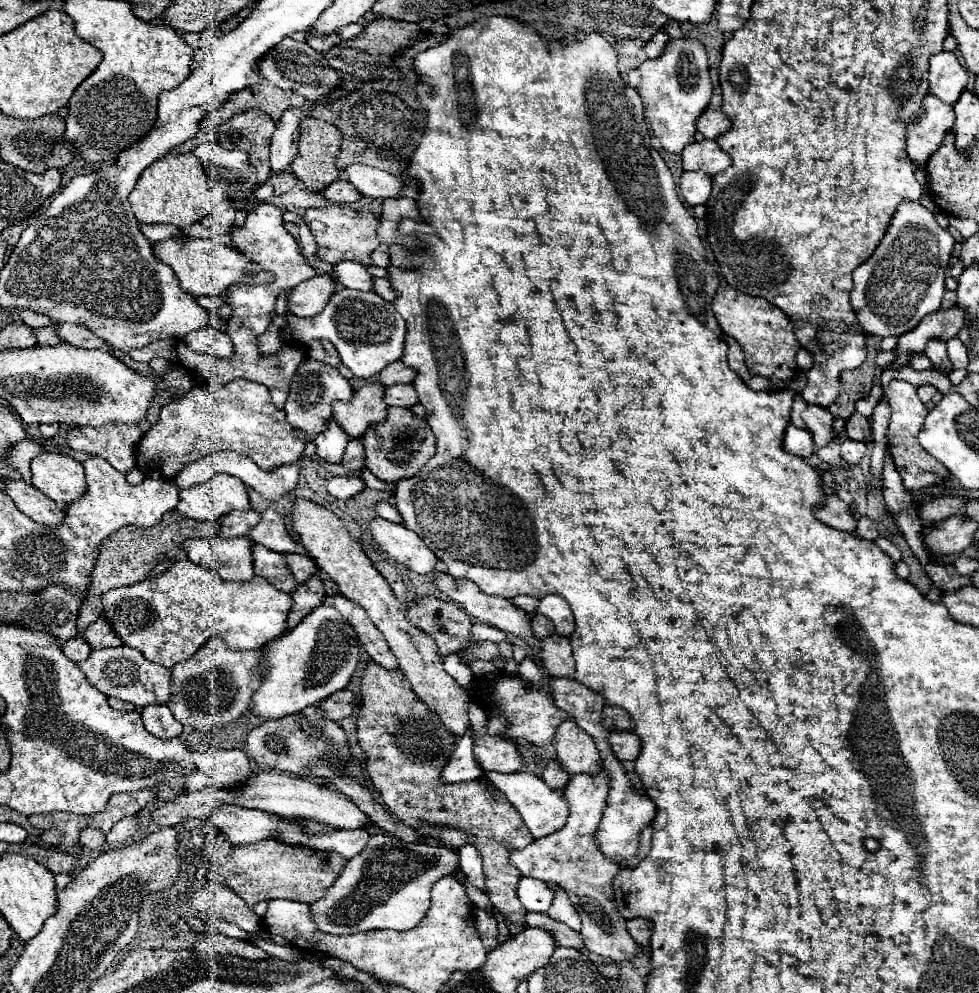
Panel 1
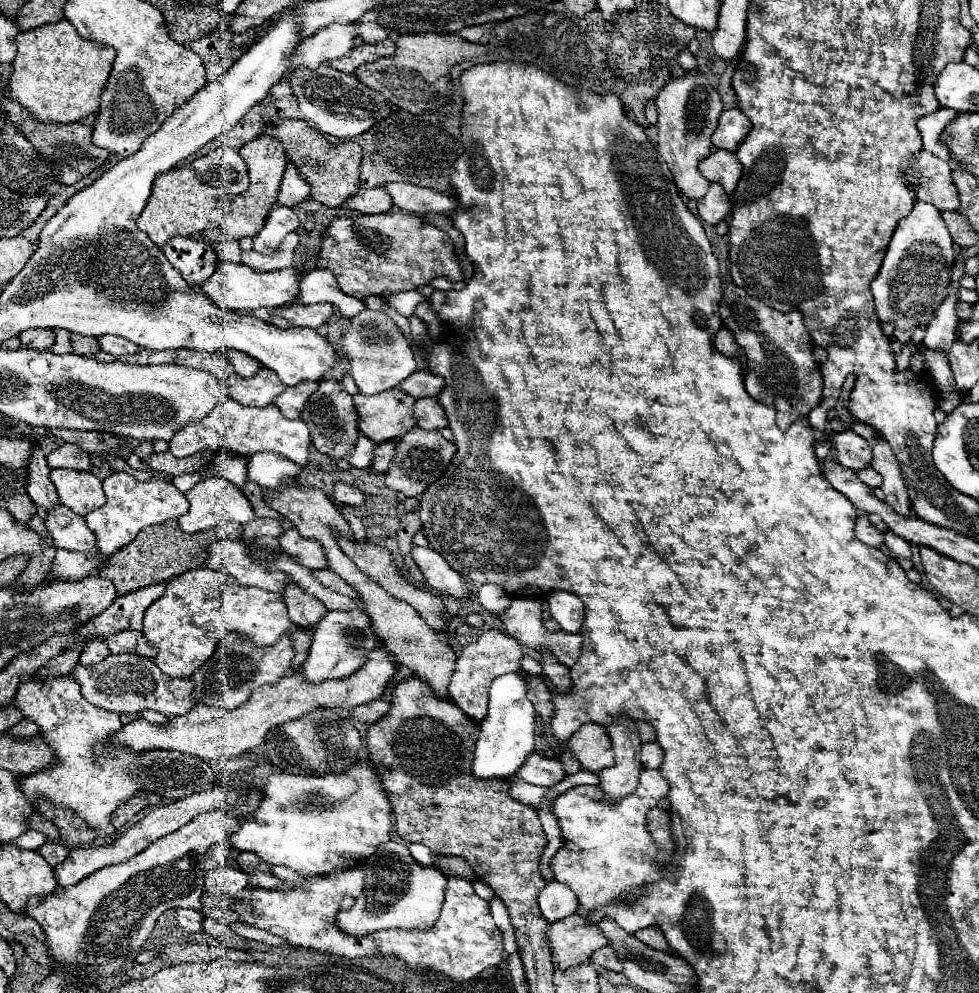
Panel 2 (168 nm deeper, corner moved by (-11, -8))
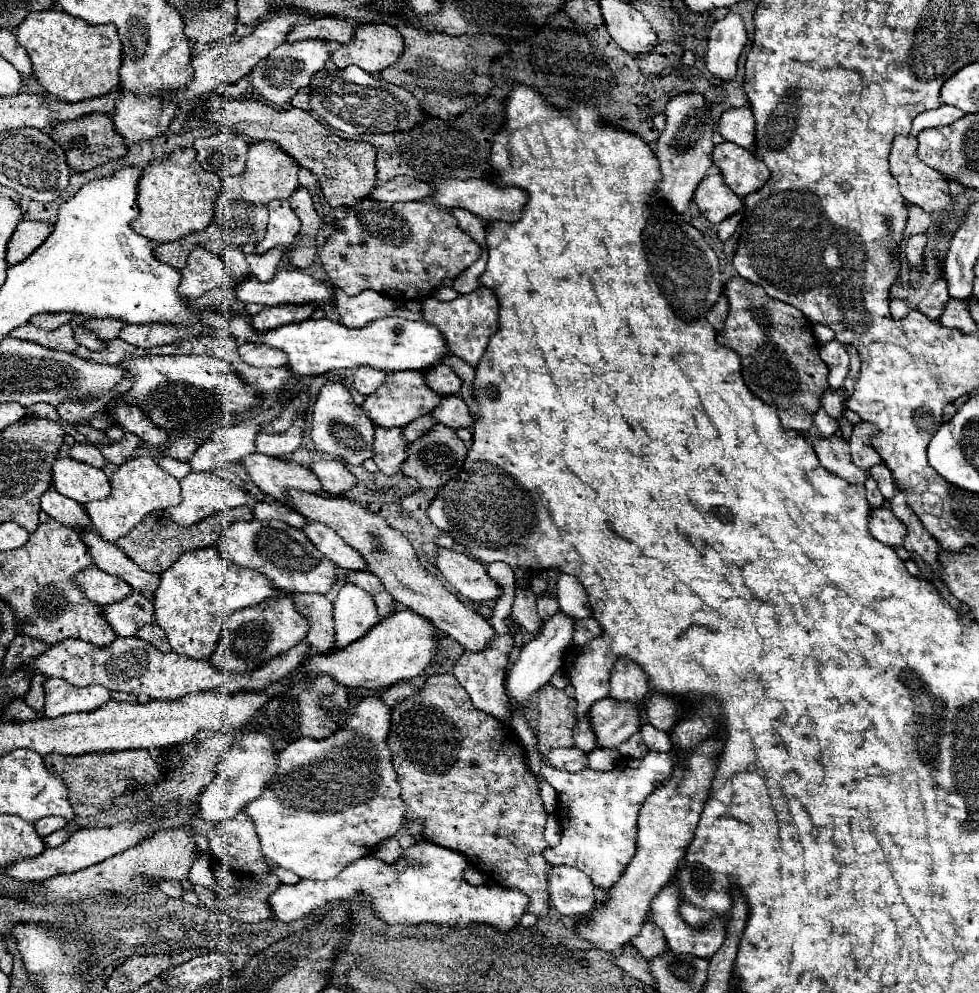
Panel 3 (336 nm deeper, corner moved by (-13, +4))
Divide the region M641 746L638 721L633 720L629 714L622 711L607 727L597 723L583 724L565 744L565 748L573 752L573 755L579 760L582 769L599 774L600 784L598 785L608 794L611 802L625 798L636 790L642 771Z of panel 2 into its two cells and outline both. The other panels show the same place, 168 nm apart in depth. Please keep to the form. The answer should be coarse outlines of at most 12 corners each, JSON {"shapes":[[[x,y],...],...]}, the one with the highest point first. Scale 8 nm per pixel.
{"shapes":[[[622,712],[606,730],[615,764],[598,772],[611,802],[636,790],[638,721]],[[585,723],[565,744],[582,769],[615,764],[606,726]]]}

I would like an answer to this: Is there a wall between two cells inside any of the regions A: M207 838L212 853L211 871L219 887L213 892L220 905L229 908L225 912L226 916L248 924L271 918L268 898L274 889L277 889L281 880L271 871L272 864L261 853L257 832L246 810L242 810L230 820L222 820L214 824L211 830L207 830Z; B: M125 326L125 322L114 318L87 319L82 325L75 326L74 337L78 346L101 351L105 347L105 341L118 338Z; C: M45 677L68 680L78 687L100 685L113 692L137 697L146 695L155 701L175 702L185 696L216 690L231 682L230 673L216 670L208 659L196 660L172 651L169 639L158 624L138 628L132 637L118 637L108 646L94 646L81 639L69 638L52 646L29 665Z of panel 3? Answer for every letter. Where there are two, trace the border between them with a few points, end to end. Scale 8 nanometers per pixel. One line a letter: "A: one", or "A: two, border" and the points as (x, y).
A: one
B: two, border (82, 325), (93, 331), (104, 341)
C: two, border (133, 635), (148, 641), (163, 652), (171, 651)

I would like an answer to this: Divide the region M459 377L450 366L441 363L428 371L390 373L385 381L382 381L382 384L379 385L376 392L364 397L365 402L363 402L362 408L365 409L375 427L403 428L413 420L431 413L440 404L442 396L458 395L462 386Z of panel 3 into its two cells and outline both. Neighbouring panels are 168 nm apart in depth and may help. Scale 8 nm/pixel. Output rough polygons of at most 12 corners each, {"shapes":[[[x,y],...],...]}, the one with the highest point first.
{"shapes":[[[446,364],[422,371],[439,396],[458,395],[461,379]],[[422,371],[387,375],[365,396],[375,427],[403,428],[441,397]]]}

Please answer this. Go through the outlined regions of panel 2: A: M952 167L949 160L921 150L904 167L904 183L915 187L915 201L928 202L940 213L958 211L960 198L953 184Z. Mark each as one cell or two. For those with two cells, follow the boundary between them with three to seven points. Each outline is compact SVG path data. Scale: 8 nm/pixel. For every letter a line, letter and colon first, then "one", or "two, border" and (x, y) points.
A: one

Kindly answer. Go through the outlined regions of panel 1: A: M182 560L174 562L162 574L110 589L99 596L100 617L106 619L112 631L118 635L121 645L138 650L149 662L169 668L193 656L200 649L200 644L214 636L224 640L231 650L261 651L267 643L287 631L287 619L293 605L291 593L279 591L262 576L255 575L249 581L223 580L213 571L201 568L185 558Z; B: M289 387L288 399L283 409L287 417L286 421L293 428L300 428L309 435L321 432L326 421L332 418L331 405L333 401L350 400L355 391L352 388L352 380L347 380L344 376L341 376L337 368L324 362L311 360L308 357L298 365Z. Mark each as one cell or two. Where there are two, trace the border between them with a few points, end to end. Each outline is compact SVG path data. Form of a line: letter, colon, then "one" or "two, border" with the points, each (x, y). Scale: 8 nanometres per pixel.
A: one
B: one

